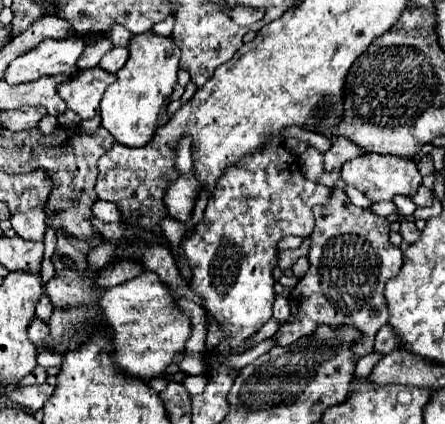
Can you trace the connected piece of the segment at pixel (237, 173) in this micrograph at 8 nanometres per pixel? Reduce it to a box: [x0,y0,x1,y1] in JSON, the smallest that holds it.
[181,145,331,363]

